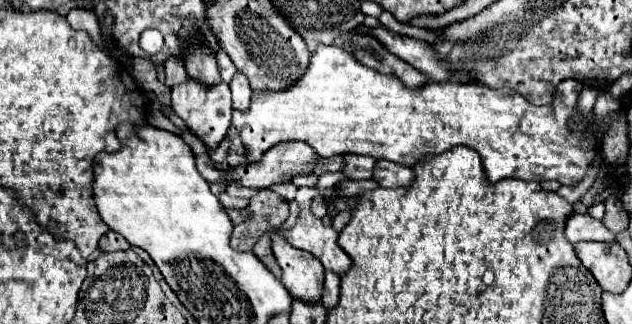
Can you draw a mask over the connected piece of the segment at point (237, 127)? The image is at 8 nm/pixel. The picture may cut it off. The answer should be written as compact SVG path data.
M319 45L317 47L317 51L315 53L311 53L311 59L309 59L309 65L307 65L307 69L305 69L305 73L293 83L293 85L289 85L289 87L285 87L285 89L281 89L281 91L253 91L253 97L251 97L251 105L249 105L249 109L247 111L237 111L237 109L233 109L233 119L231 119L231 127L229 127L229 131L227 131L227 139L229 139L229 153L227 153L227 159L225 159L225 163L215 163L215 167L217 169L223 169L223 165L227 167L227 169L231 169L231 167L237 167L237 165L241 165L241 163L253 163L253 161L259 161L261 159L261 153L265 153L267 149L271 149L273 145L277 145L277 143L281 143L281 141L305 141L305 143L309 143L321 157L333 157L333 155L343 155L343 153L355 153L355 155L369 155L369 157L373 157L373 159L389 159L389 161L395 161L395 163L401 163L401 165L407 165L407 167L413 167L421 157L425 157L425 155L429 155L429 153L443 153L443 151L447 151L447 149L451 149L451 147L455 147L455 145L467 145L467 147L471 147L471 149L475 149L479 155L481 155L481 159L483 159L483 167L485 167L485 173L487 173L487 179L491 181L491 183L497 183L497 181L501 181L501 179L523 179L523 181L547 181L547 179L555 179L555 181L559 181L561 185L577 185L581 179L583 179L583 175L585 175L585 171L587 171L587 167L589 167L589 163L595 159L595 155L599 153L599 141L601 141L601 137L597 139L597 141L591 141L591 139L587 139L585 137L585 133L583 133L583 129L579 127L577 131L569 131L567 129L567 119L575 113L575 105L577 105L577 97L579 97L579 91L581 91L581 83L579 81L575 81L575 79L565 79L565 81L561 81L561 85L557 87L557 91L555 91L555 95L553 95L553 105L545 105L545 107L537 107L537 105L531 105L529 101L525 101L517 91L513 91L513 89L489 89L489 87L485 87L485 85L481 85L481 83L425 83L421 89L411 89L411 87L407 87L405 83L401 83L397 77L393 77L393 75L385 75L385 73L379 73L379 71L375 71L375 69L369 69L369 67L365 67L365 65L361 65L349 51L345 51L345 49L341 49L341 47L337 47L337 45Z

